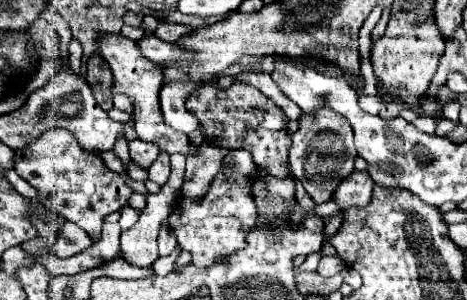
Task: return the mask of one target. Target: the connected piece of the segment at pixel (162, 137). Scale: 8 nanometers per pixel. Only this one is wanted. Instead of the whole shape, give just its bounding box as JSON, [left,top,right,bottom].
[98,34,194,156]

